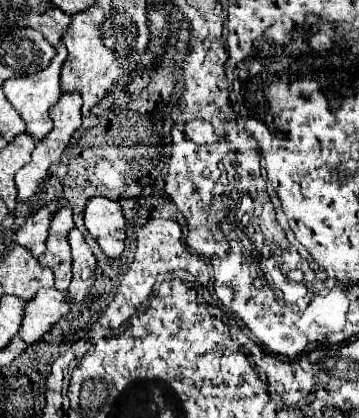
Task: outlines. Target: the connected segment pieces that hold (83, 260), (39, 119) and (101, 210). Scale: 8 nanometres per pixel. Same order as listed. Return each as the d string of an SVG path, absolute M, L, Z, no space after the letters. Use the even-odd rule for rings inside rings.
M71 229L67 235L69 247L71 247L71 257L73 257L73 279L71 285L67 289L69 299L73 303L79 303L85 299L85 295L89 293L89 287L95 281L95 255L89 249L89 245L85 243L83 235L79 233L79 229Z
M59 41L55 47L55 57L51 59L49 67L37 71L35 75L25 75L25 77L17 77L17 79L9 79L5 81L3 85L3 91L5 91L5 97L9 99L9 103L15 107L15 111L23 117L25 125L27 125L27 131L29 135L35 139L35 141L41 141L41 137L47 137L47 133L53 129L53 121L49 117L49 107L55 105L61 97L61 85L59 85L59 73L61 73L61 65L67 57L67 49L63 45L63 41Z
M91 197L85 205L85 227L107 257L119 257L125 241L125 217L119 203L105 197Z

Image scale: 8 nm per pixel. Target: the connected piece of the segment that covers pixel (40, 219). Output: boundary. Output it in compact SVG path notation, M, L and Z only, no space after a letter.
M41 207L39 211L31 213L25 225L11 235L11 241L29 249L33 257L39 257L45 251L45 237L49 233L49 217L53 217L53 211L47 207Z

